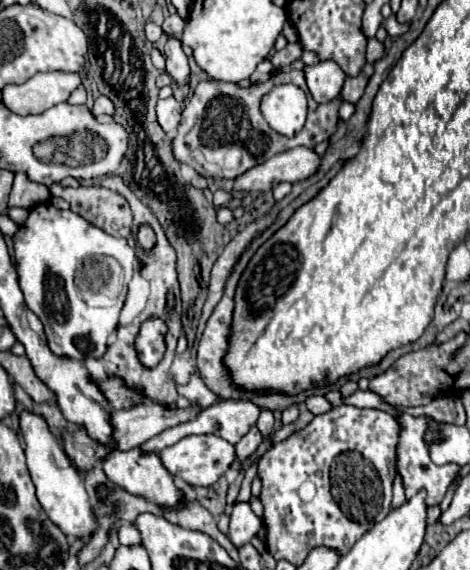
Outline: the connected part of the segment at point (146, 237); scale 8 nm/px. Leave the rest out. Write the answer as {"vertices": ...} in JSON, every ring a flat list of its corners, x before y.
{"vertices":[[144,225,144,227,138,229,138,243,140,243,144,249,150,249,150,247,154,245,154,241,156,241,154,231,152,231,148,225]]}

